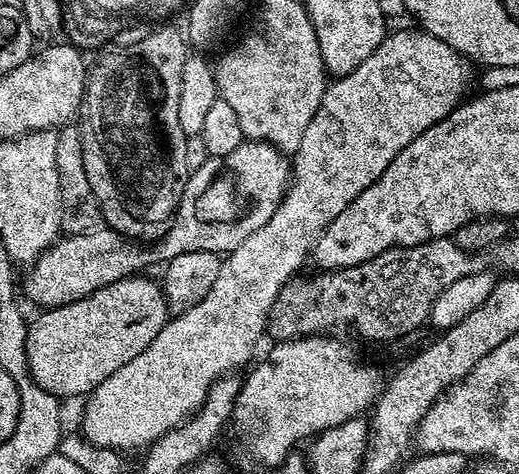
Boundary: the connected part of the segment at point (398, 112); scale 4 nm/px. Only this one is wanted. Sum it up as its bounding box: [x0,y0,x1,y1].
[221,28,473,294]

